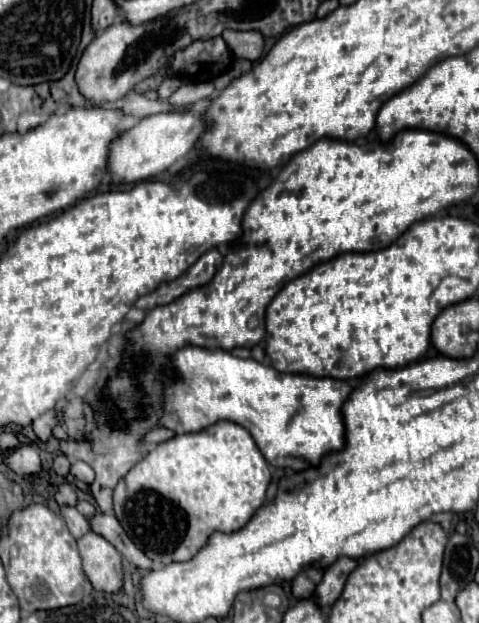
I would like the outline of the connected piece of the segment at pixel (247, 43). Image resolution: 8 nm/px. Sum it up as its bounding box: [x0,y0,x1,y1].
[224,31,264,61]

